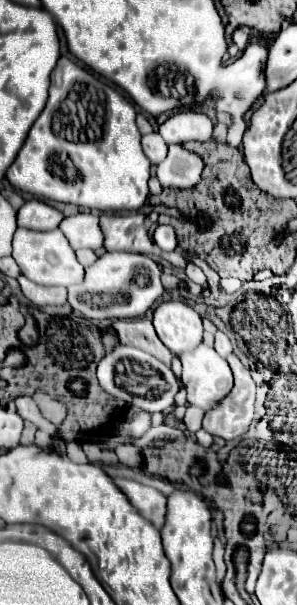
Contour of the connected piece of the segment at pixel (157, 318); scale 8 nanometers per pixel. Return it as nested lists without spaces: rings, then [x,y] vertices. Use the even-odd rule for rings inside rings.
[[[179,300],[161,302],[153,312],[153,326],[161,342],[177,356],[201,344],[201,318],[191,306]]]

